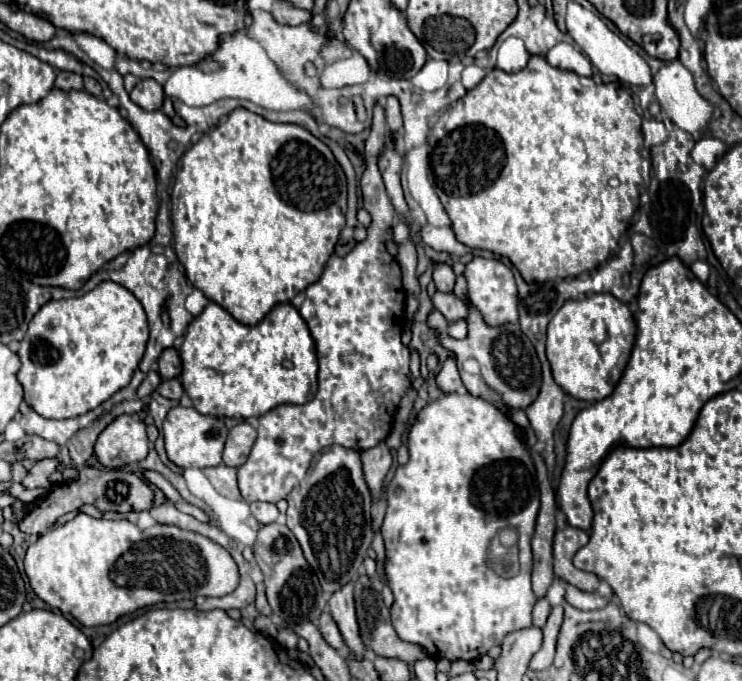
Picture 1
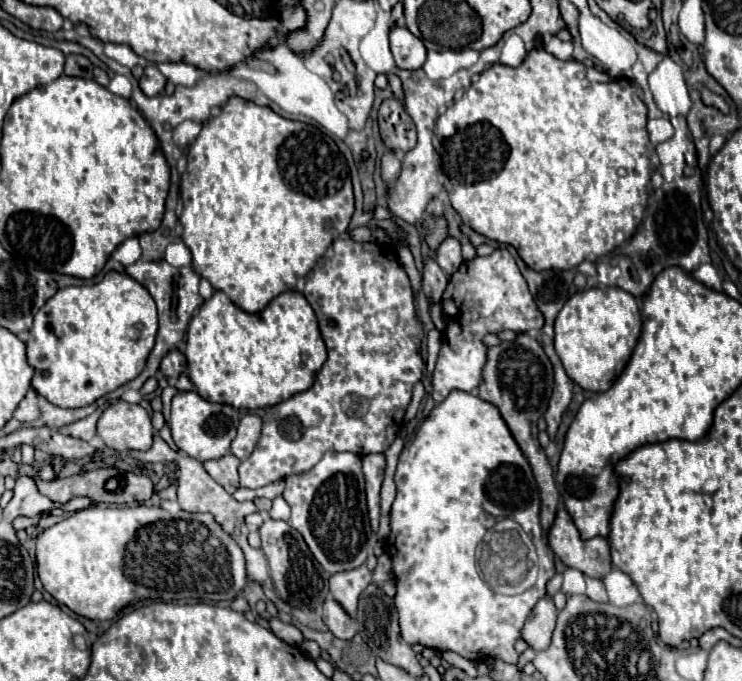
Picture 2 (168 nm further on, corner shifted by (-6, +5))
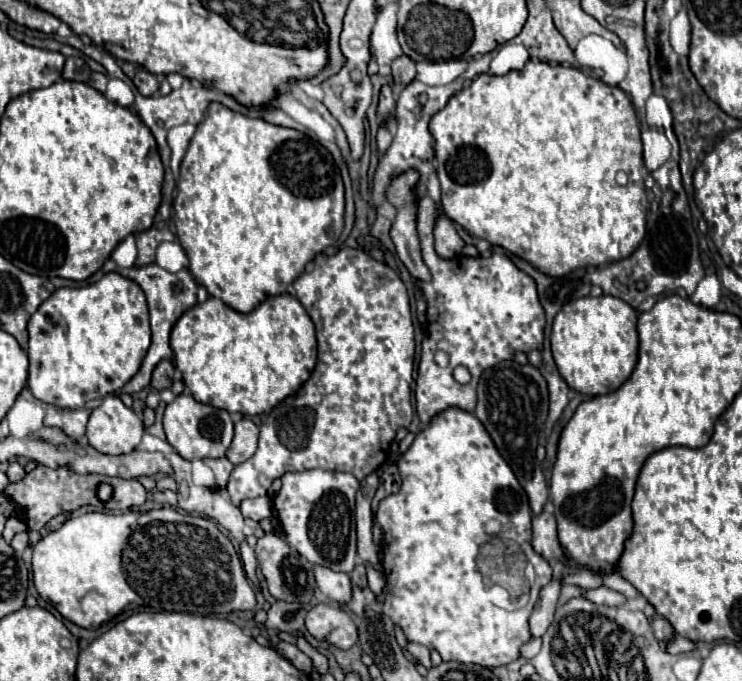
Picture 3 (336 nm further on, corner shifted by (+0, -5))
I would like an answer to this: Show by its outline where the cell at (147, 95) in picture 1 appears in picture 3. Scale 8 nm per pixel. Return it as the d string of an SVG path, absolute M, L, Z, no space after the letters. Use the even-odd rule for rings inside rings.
M139 70L133 78L133 84L137 86L137 90L143 96L153 96L159 90L159 78L155 74L151 74L149 70Z

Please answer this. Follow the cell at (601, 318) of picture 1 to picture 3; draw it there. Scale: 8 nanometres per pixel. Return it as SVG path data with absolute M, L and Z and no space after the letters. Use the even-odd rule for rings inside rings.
M585 296L567 302L553 320L551 352L565 382L589 396L617 390L633 372L639 350L637 312L615 296Z

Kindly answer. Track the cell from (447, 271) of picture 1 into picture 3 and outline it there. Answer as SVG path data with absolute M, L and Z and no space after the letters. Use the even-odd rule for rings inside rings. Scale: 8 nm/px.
M445 214L437 216L433 234L435 234L435 250L437 250L439 256L443 256L443 258L455 258L455 256L461 254L465 242L457 234L453 220L449 220Z

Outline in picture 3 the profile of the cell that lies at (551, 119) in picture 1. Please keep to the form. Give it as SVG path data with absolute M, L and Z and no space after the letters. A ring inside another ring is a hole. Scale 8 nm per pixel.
M529 60L523 70L511 70L505 76L489 76L479 74L469 88L463 88L459 94L451 96L447 106L441 108L429 122L429 130L435 138L435 170L441 180L441 206L443 212L457 224L461 224L469 234L483 238L491 244L497 244L525 260L529 260L537 270L543 270L543 274L561 278L563 274L569 274L575 268L585 266L601 266L609 262L617 262L621 258L627 258L635 252L635 248L641 244L645 236L645 218L649 210L649 200L645 188L645 180L650 172L644 165L643 146L639 136L639 120L635 116L633 104L627 98L627 94L621 88L607 86L605 82L597 78L585 76L581 70L561 64L547 64L539 60ZM617 170L623 170L629 176L629 182L625 186L619 186L615 182Z

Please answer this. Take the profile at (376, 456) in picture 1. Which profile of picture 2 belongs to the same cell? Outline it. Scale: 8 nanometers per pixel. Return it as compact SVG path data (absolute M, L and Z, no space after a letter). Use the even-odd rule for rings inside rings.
M367 454L363 456L363 474L367 480L367 506L373 530L379 526L379 492L385 474L385 454Z

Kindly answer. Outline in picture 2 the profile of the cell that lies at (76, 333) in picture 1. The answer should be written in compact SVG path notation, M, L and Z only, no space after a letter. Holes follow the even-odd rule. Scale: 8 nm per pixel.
M109 272L99 284L93 286L67 286L61 288L37 312L31 336L27 340L27 362L35 370L33 388L39 396L47 398L59 408L83 408L97 398L131 382L145 368L145 360L155 344L157 334L157 308L151 294L121 272Z

